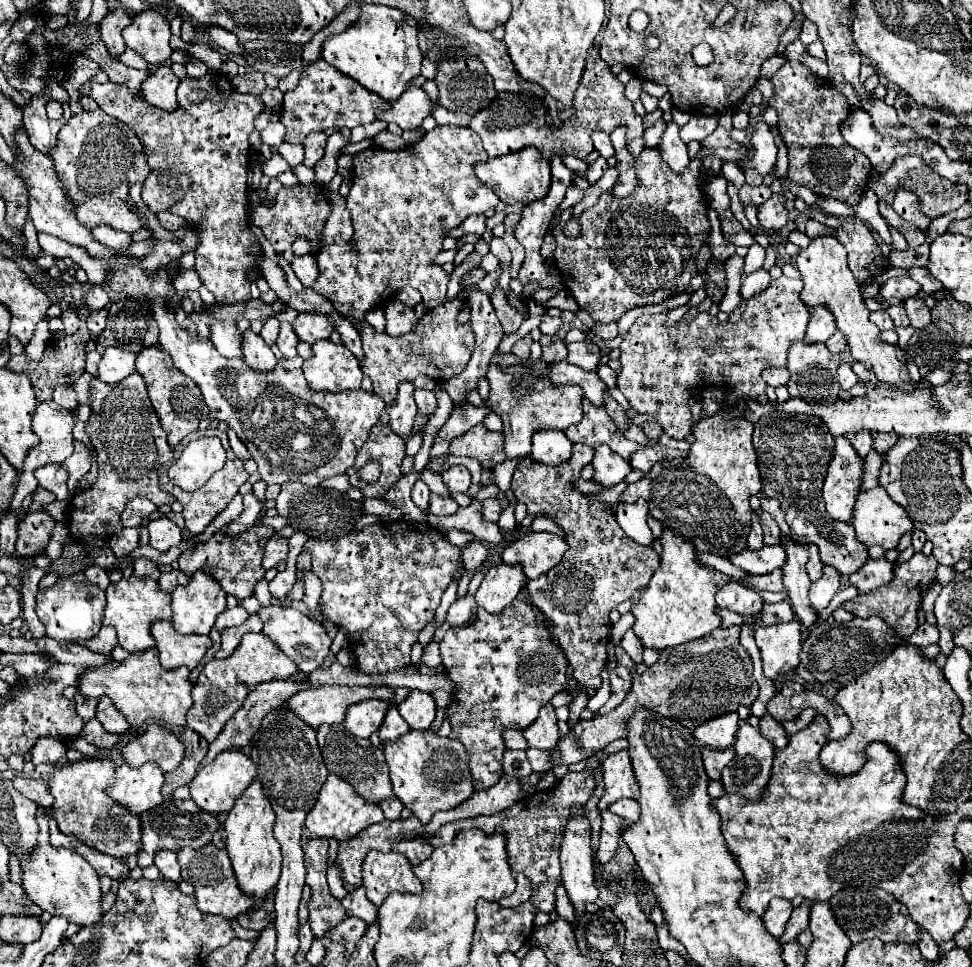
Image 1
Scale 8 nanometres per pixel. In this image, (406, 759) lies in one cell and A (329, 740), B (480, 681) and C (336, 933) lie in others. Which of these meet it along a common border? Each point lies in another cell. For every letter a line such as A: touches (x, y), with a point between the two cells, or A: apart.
A: touches (389, 772)
B: touches (467, 757)
C: apart

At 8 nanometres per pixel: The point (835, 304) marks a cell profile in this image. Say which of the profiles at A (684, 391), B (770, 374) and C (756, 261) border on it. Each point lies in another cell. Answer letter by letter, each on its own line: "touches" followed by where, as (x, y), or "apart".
A: touches (801, 296)
B: apart
C: apart

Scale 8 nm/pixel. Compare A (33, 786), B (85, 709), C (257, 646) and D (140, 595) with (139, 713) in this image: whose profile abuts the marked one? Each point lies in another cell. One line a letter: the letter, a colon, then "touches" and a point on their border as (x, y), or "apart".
A: apart
B: touches (86, 699)
C: touches (191, 706)
D: touches (142, 650)

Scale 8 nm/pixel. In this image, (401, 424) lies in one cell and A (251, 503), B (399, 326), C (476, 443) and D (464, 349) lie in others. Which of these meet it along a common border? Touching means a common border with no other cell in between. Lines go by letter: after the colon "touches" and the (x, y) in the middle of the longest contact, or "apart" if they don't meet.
A: apart
B: apart
C: apart
D: touches (398, 389)

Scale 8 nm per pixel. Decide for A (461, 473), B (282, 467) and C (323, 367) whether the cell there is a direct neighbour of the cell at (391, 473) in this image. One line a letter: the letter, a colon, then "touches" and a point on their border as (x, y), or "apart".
A: apart
B: touches (362, 446)
C: apart

